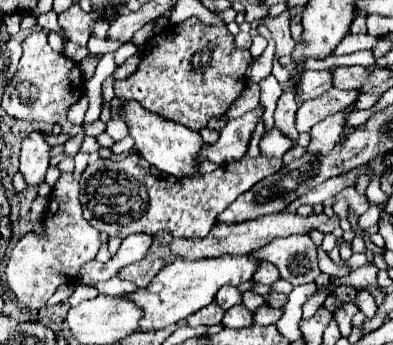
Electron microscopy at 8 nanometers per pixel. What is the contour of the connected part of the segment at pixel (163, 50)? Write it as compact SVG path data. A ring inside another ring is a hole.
M197 17L153 35L141 49L137 71L115 83L115 95L121 107L127 101L137 101L151 113L201 131L211 117L225 115L229 105L245 89L245 71L251 55L247 49L235 47L233 39L225 25L205 25Z

